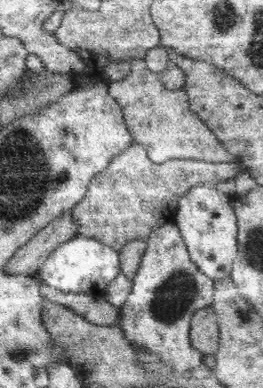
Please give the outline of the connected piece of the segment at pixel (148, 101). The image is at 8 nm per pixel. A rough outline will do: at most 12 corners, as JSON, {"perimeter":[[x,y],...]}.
{"perimeter":[[145,58],[110,82],[151,162],[235,161]]}

